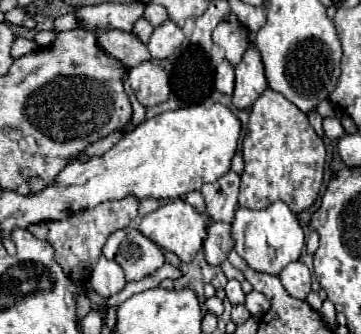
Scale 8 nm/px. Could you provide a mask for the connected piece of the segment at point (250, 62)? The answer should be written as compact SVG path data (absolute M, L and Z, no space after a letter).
M251 46L241 64L235 68L235 90L231 96L231 104L237 110L249 110L253 102L265 92L267 78L263 72L263 64L259 52Z

